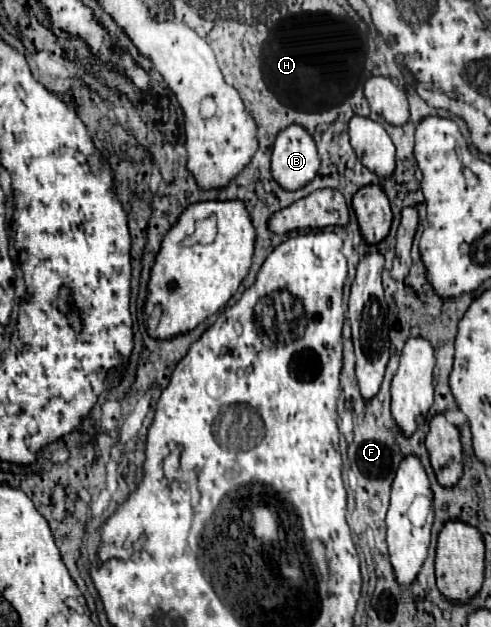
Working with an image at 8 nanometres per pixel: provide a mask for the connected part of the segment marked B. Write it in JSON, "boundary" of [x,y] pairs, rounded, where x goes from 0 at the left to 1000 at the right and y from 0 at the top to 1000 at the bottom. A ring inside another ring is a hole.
{"boundary":[[[589,199],[568,209],[556,228],[552,276],[556,285],[589,305],[625,295],[650,270],[650,247],[637,219],[613,199]]]}

